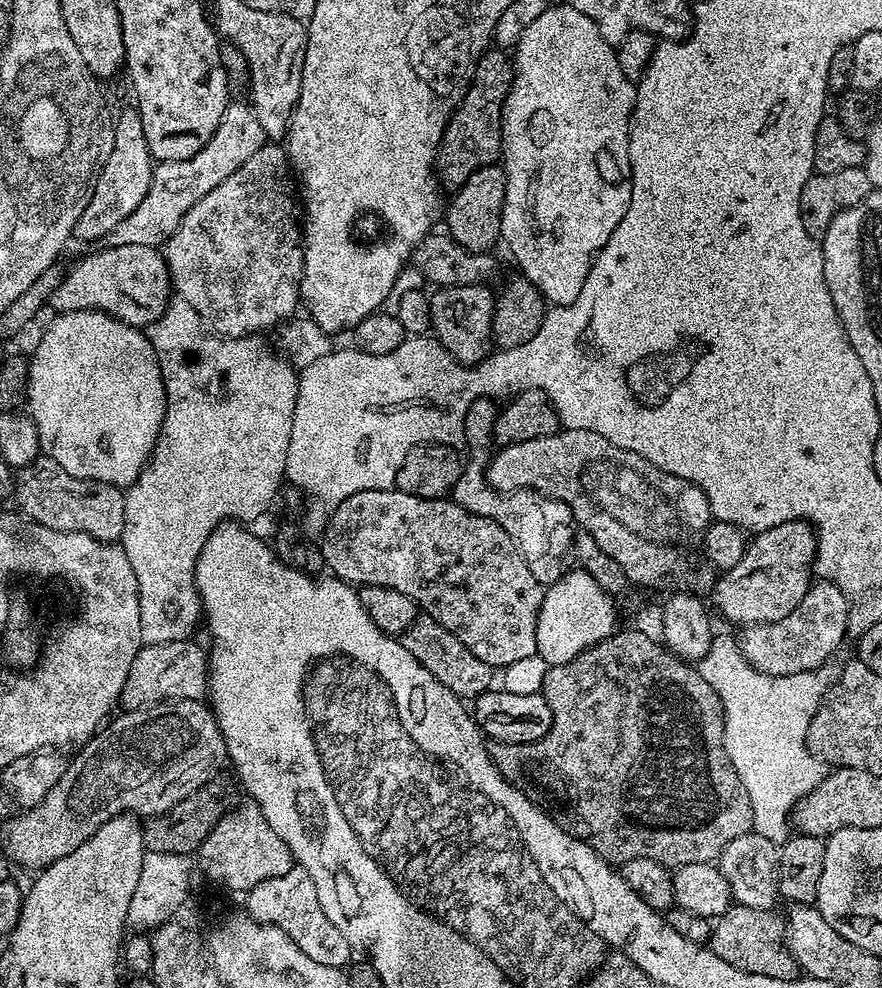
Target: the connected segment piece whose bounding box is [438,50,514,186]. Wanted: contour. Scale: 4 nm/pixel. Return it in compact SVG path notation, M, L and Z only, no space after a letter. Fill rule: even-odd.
M504 50L483 52L476 69L472 71L472 80L464 91L462 102L454 110L444 128L444 137L438 153L438 176L445 185L459 186L487 164L497 163L501 159L500 146L500 109L512 85L514 64L509 53Z

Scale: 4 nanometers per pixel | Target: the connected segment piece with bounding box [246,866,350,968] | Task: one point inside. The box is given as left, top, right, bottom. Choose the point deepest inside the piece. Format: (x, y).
(290, 902)

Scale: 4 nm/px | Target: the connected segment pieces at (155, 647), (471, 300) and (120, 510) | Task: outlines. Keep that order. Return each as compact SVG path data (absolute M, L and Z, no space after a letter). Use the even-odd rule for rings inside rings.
M186 639L178 642L144 644L134 662L130 662L130 674L126 674L126 682L122 686L122 694L118 701L119 707L134 712L168 701L203 701L208 690L208 660L205 649L200 649L192 643L191 639Z
M478 283L454 286L453 288L437 287L431 293L428 305L430 306L430 318L432 319L431 331L440 341L440 345L459 364L475 366L489 355L494 344L492 339L494 292L491 292L488 286Z
M47 458L31 460L15 473L15 498L15 507L31 523L41 524L50 530L81 532L90 534L90 538L116 542L124 529L126 506L121 489L112 484L97 484L95 480L83 480L66 474L58 462Z

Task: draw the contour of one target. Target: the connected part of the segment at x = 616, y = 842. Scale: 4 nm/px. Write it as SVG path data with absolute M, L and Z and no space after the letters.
M617 630L592 648L587 648L582 654L570 658L570 662L553 664L547 671L542 694L552 711L549 732L538 738L538 742L529 744L507 744L488 740L488 753L494 766L509 782L523 788L529 796L539 801L553 818L567 828L571 836L577 836L579 840L589 844L603 860L613 866L630 862L630 858L654 858L654 862L667 864L669 869L675 870L686 863L711 864L719 861L720 855L734 838L753 831L750 794L746 794L746 786L742 786L724 749L722 702L714 686L710 686L710 682L706 682L706 678L702 678L691 663L677 659L675 653L669 651L661 641L646 638L646 634L635 630Z

